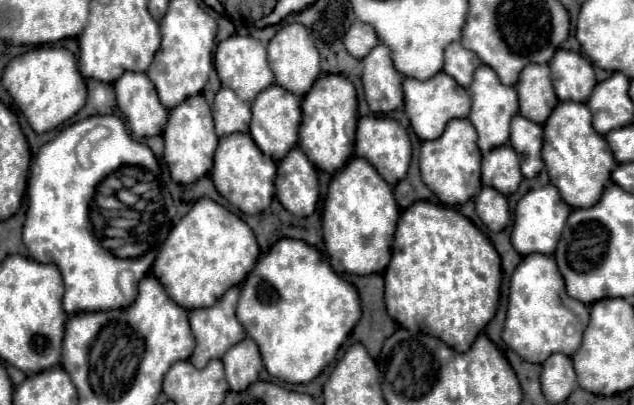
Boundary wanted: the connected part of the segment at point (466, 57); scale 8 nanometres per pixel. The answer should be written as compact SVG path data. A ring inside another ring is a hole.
M451 42L445 48L445 68L443 70L449 76L453 76L457 80L457 84L461 84L463 88L467 88L471 84L473 72L479 64L481 64L481 60L467 48L463 48L461 42Z

